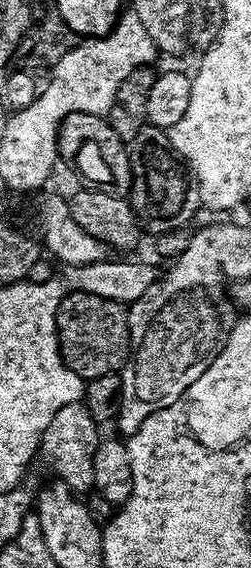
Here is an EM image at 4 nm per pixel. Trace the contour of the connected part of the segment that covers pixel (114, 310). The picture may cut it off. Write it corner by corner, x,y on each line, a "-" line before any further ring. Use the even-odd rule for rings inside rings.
69,290
58,305
56,340
60,343
60,356
64,358
64,364
74,373
78,373
81,379
87,381
103,375
115,375
130,358
128,307
118,301
110,301
106,297
94,297
94,293

